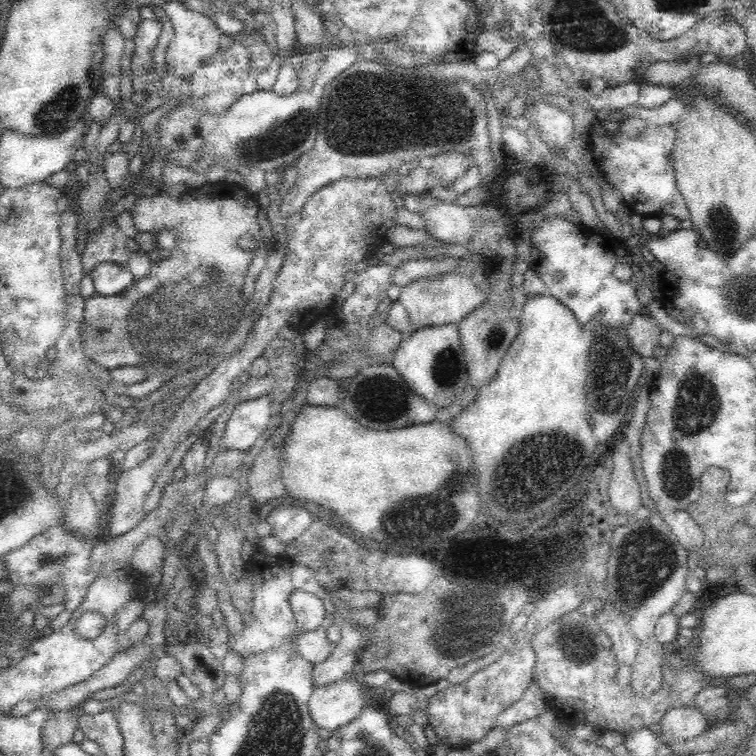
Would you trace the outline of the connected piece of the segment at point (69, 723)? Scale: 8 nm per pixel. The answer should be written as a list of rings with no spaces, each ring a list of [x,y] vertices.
[[[72,709],[52,711],[41,728],[44,744],[49,749],[68,744],[79,728],[78,718]]]

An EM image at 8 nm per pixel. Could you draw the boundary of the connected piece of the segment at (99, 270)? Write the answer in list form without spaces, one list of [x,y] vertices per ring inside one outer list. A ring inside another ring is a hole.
[[[102,262],[89,273],[94,282],[96,293],[110,296],[126,291],[134,285],[134,276],[127,265],[120,266],[113,262]]]

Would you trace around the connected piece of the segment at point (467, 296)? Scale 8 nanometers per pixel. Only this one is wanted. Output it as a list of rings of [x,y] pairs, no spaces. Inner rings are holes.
[[[447,269],[443,270],[440,275],[420,278],[410,282],[407,286],[396,288],[394,294],[395,299],[406,307],[416,330],[427,326],[458,324],[488,298],[486,293],[478,287],[478,283],[472,282],[470,277]]]

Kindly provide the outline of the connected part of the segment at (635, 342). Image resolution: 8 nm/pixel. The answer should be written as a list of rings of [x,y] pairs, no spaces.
[[[636,315],[624,329],[628,343],[643,359],[652,357],[654,350],[660,346],[662,328],[648,315]]]

